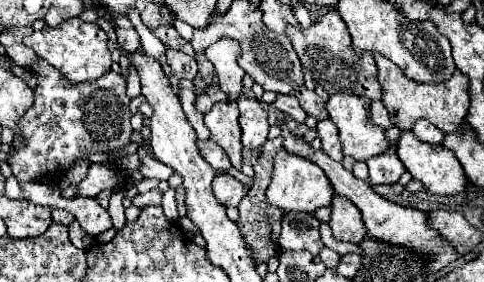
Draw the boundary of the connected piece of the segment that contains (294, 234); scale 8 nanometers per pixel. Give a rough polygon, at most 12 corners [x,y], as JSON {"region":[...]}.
{"region":[[286,213],[278,245],[318,255],[318,219],[310,213]]}

